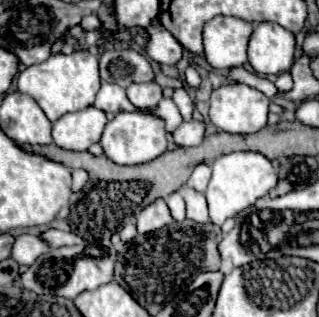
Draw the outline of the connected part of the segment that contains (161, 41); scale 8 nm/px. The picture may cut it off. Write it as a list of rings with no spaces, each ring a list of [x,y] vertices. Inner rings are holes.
[[[150,24],[146,30],[148,30],[146,40],[148,56],[158,64],[176,64],[182,56],[182,46],[178,44],[178,40],[164,26]]]

